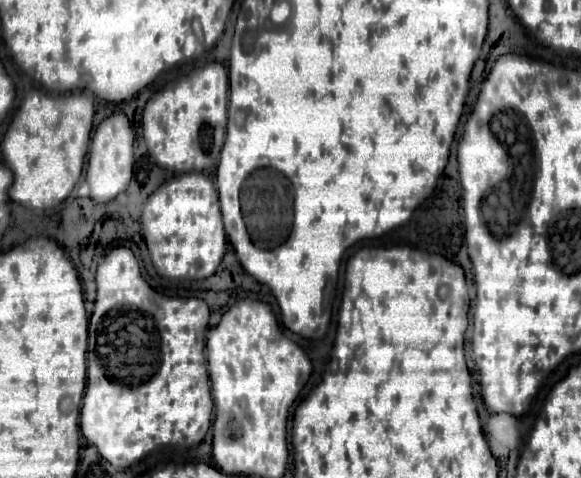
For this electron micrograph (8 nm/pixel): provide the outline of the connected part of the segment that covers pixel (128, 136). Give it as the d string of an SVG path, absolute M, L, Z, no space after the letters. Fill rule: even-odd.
M115 112L107 116L93 134L91 150L89 150L89 170L87 170L87 182L91 186L91 198L97 202L107 202L115 198L117 194L125 192L131 176L133 176L133 124L123 112Z

